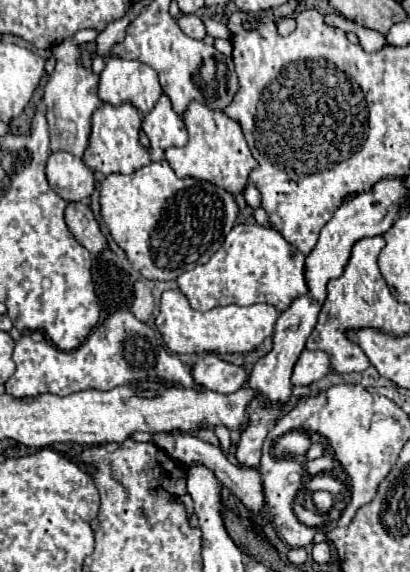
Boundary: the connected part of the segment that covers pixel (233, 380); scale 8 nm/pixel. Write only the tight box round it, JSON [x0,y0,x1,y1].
[192,353,246,393]

